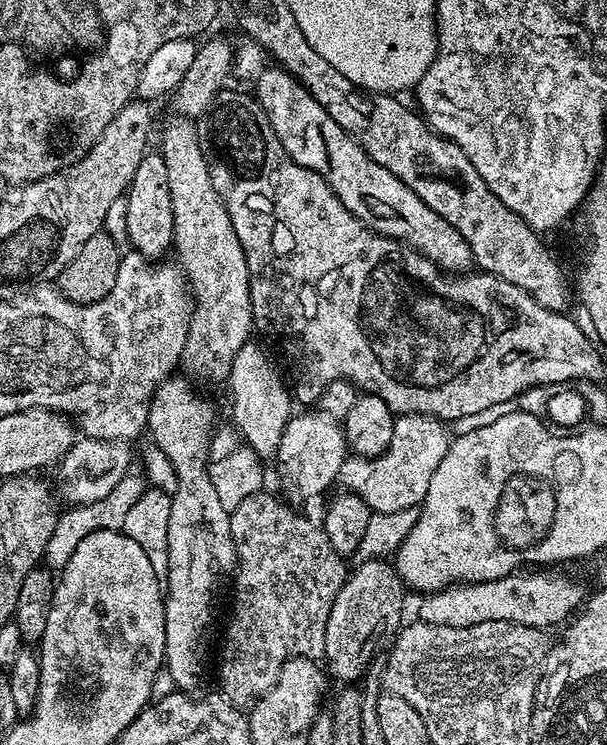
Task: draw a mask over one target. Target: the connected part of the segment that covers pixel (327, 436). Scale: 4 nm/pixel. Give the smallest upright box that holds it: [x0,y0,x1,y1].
[274,413,348,498]

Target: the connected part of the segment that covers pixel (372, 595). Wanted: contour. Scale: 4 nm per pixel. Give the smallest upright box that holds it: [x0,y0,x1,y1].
[323,559,406,684]

